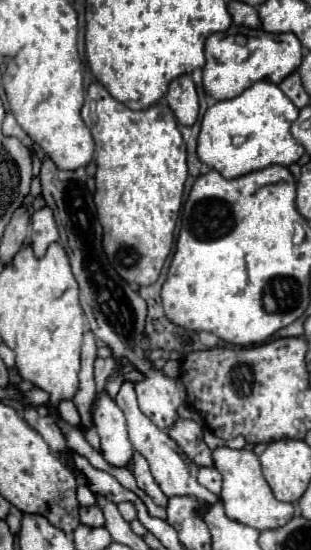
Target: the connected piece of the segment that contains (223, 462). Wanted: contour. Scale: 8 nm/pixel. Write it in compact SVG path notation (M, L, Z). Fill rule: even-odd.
M219 446L213 450L213 466L223 476L223 490L219 496L221 496L221 502L225 504L225 512L231 520L237 520L237 522L247 524L257 530L269 530L269 528L279 528L293 518L293 514L295 514L293 504L279 502L273 496L269 484L263 478L259 456L255 452Z

